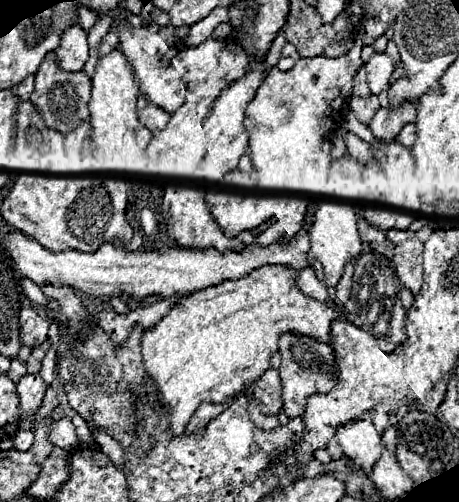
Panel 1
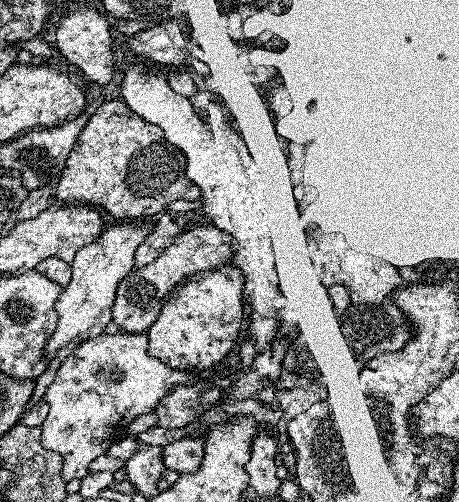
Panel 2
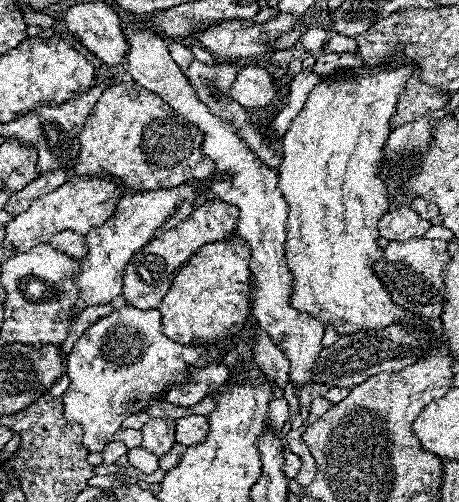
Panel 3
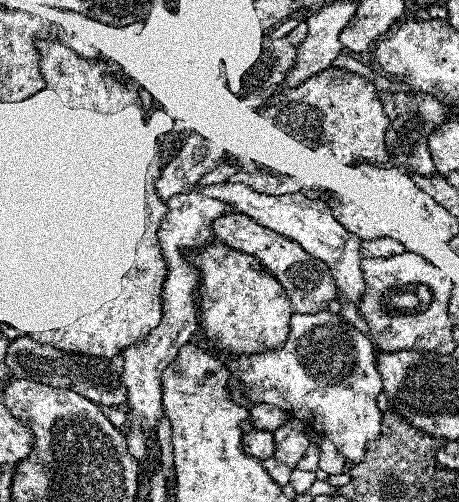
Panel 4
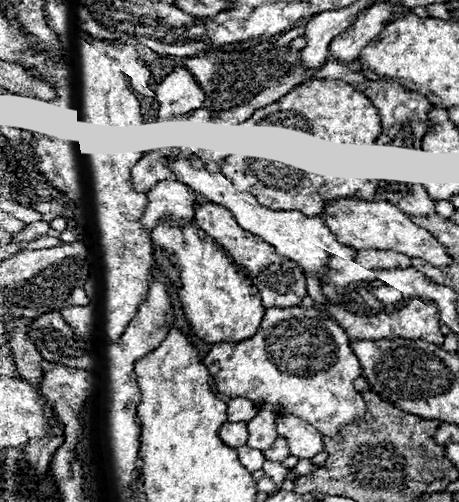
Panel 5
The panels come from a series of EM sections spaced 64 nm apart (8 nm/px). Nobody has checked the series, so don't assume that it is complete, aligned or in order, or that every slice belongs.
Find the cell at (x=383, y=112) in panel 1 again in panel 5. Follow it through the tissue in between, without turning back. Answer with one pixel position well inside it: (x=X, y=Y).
(x=260, y=435)

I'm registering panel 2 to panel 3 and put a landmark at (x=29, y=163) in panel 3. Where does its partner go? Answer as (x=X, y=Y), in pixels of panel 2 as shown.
(x=12, y=189)

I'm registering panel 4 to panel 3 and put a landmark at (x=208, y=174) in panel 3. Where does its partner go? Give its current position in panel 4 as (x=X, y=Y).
(x=239, y=190)

